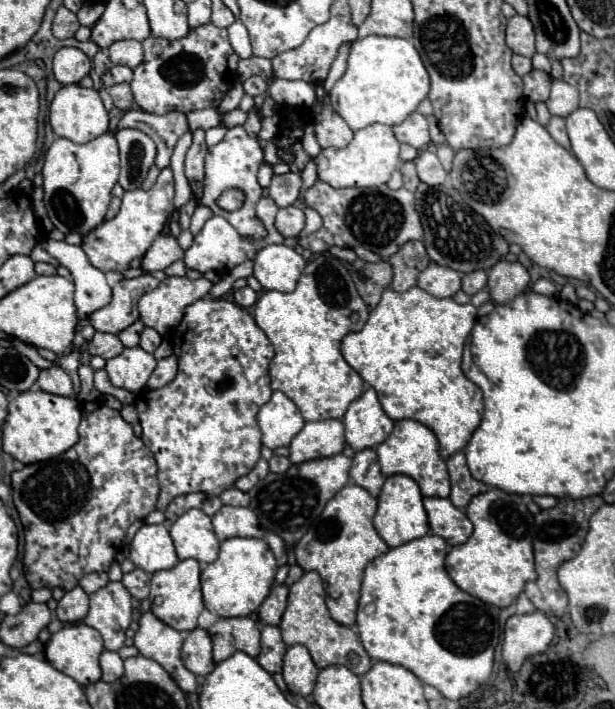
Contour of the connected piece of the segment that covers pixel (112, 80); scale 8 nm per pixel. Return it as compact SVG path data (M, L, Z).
M114 66L112 70L108 70L104 76L102 76L102 82L104 86L114 86L114 84L120 84L120 82L130 82L132 80L132 70L128 66Z

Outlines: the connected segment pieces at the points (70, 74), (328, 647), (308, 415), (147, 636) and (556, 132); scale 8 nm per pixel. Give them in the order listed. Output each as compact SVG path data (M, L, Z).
M60 48L54 56L54 76L60 84L78 84L90 74L92 62L78 48Z
M304 572L304 576L290 586L288 606L286 606L286 612L282 616L280 630L282 630L282 638L284 638L286 646L304 644L310 650L310 656L318 668L342 664L342 666L350 668L356 676L362 676L372 666L372 660L366 654L364 646L360 644L354 628L338 624L328 614L326 590L324 590L324 584L322 584L318 572Z
M328 252L318 254L310 264L306 264L294 292L284 294L274 290L264 292L258 298L258 302L254 304L254 320L264 330L276 352L268 368L272 378L272 390L284 392L298 406L304 420L326 420L326 418L340 420L350 402L362 394L364 386L360 374L354 368L350 368L348 362L342 358L340 342L346 334L362 330L368 320L368 308L362 302L360 294L356 292L356 286L348 270Z
M144 612L138 626L140 628L134 636L134 646L140 650L140 654L166 668L166 672L184 692L194 692L198 686L196 676L184 668L180 658L184 634L158 620L152 612Z
M552 116L550 124L546 126L546 130L550 132L550 136L564 148L570 148L570 142L568 142L568 134L566 134L566 126L564 126L564 118L560 116Z

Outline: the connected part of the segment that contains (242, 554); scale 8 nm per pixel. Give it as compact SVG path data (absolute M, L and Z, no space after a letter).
M228 538L214 562L202 568L202 597L206 608L222 618L250 616L270 594L278 564L264 538Z

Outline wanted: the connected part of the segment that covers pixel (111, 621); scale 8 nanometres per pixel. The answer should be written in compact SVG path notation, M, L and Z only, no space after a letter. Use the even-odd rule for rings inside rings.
M108 582L104 588L100 588L98 592L90 594L90 610L88 616L84 618L84 622L92 628L96 628L102 638L104 638L104 646L112 652L118 652L124 646L126 640L126 630L130 628L132 622L132 604L130 604L132 596L126 590L126 586L122 582Z

